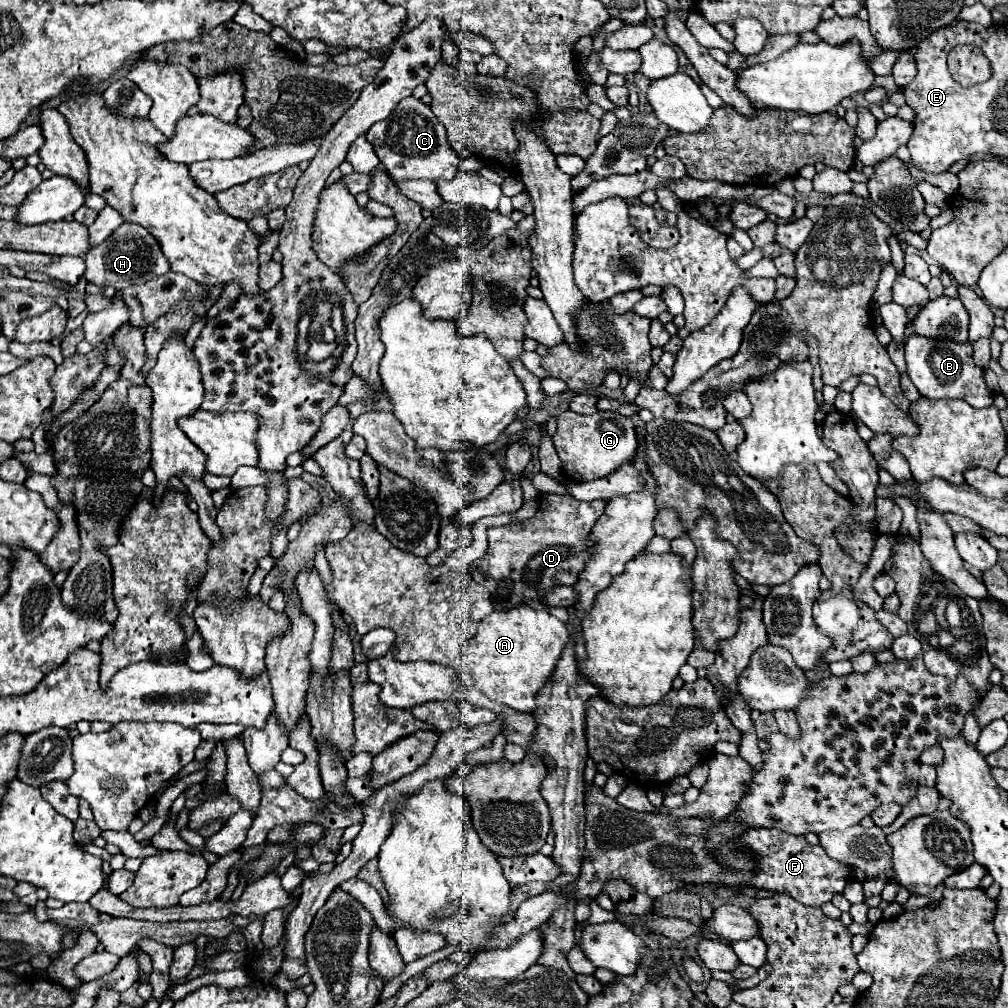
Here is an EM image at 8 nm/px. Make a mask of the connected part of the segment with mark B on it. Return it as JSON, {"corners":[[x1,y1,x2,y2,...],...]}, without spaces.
{"corners":[[910,337,906,339,906,363,910,381,926,399,964,399,974,409,992,405,992,391,984,381,984,371,972,361,970,343,928,341,922,337]]}

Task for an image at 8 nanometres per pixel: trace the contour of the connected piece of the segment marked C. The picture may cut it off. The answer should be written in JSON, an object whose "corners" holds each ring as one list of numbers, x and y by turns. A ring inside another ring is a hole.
{"corners":[[414,97,402,99,384,121,378,121,376,125,372,125,372,129,368,129,366,137,394,181,404,179,436,181,452,179,458,173,460,159,448,145,444,125,436,119,432,109,424,105,420,99]]}

